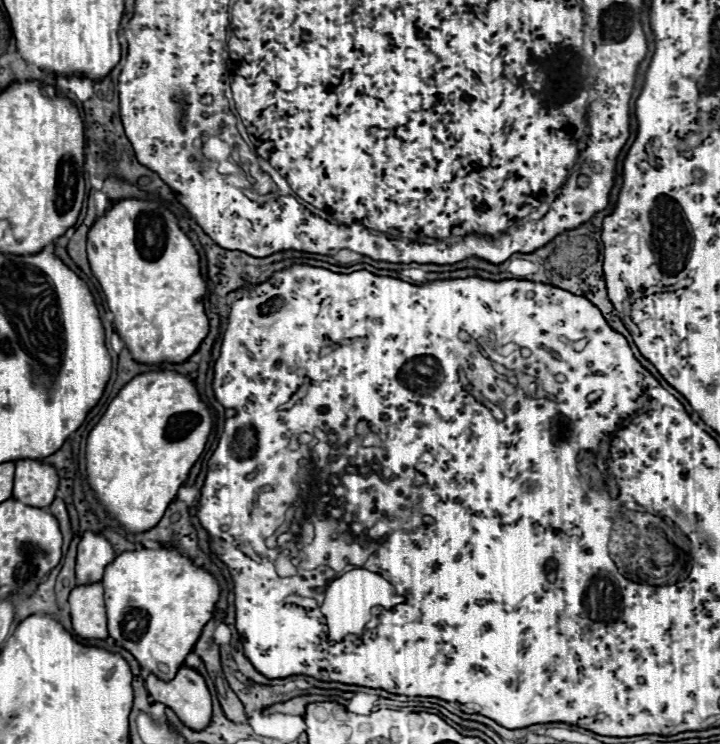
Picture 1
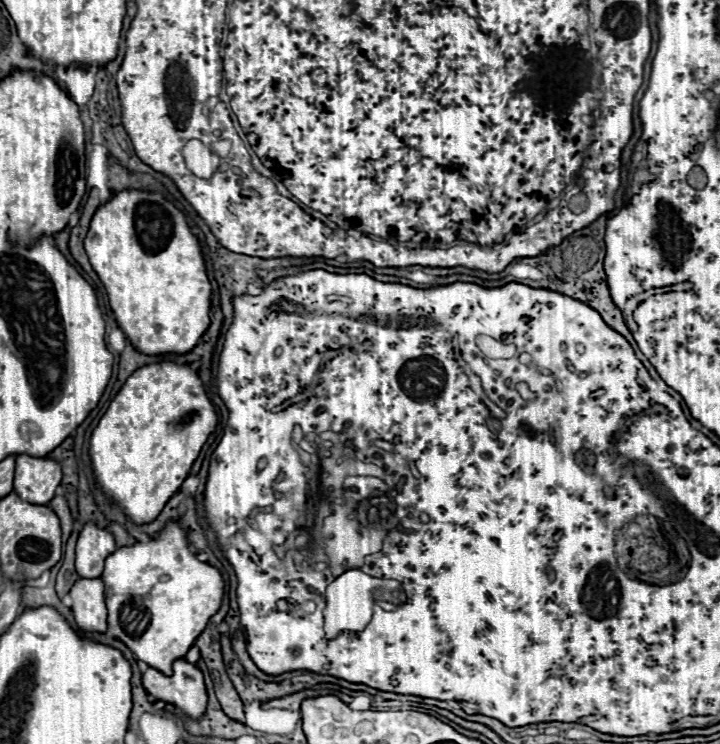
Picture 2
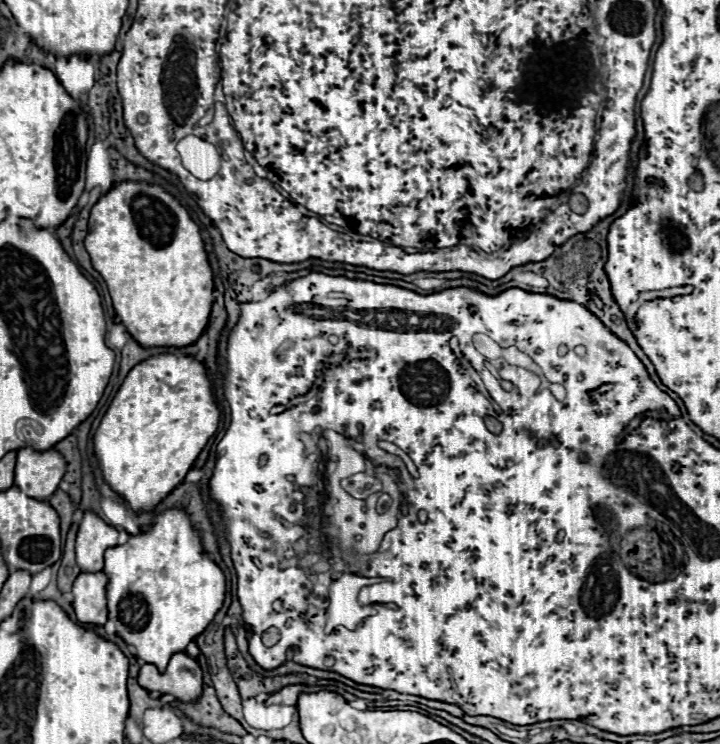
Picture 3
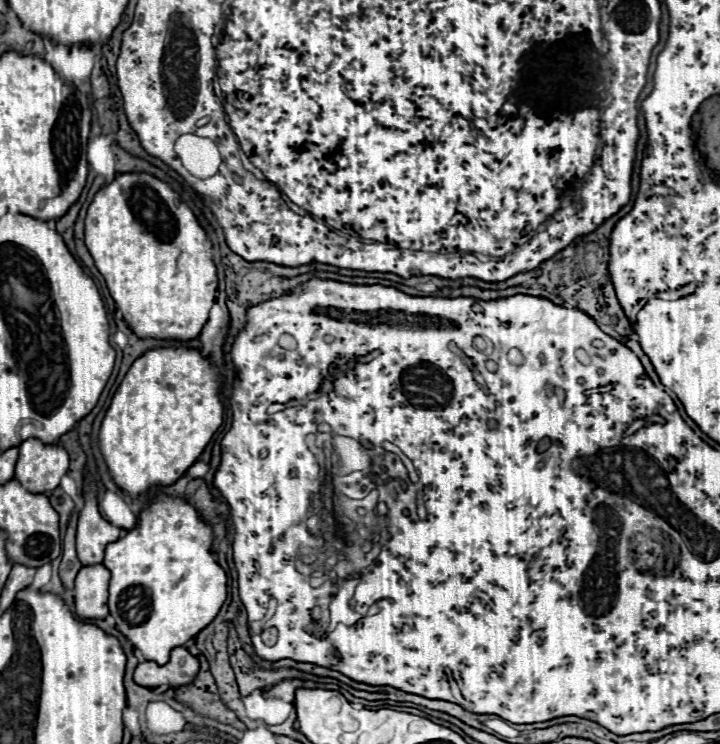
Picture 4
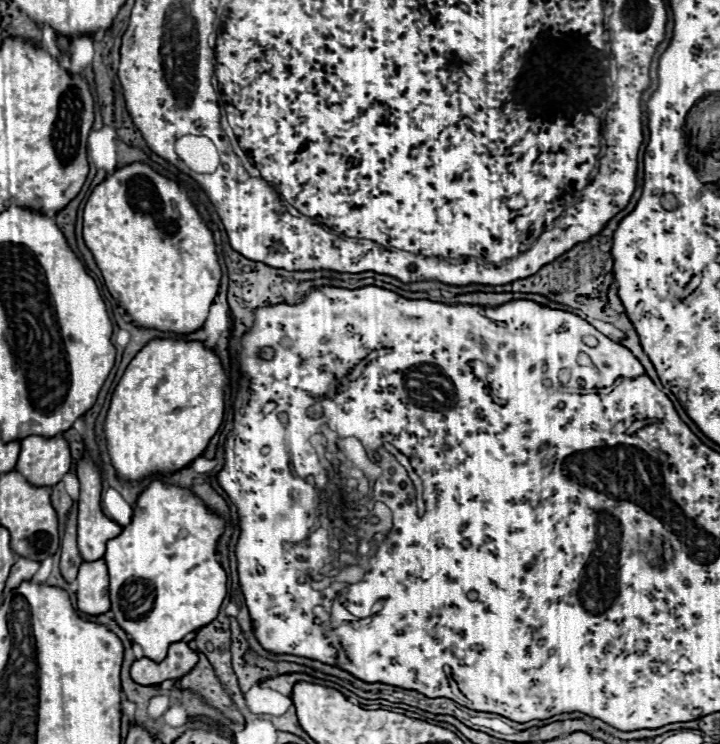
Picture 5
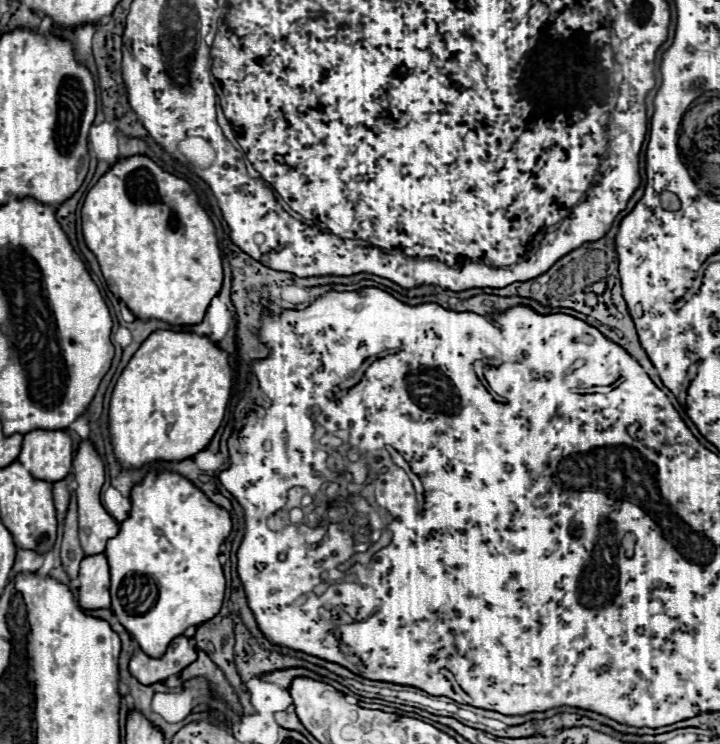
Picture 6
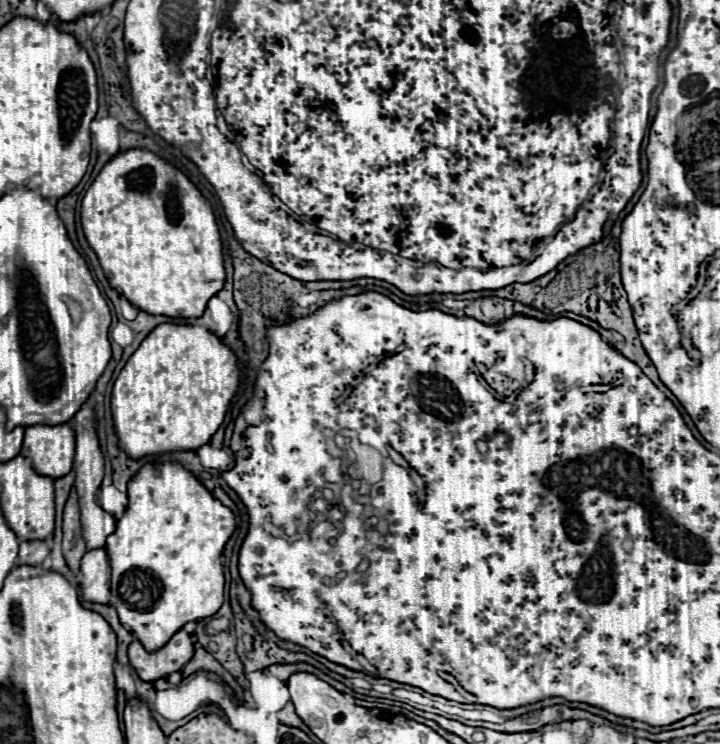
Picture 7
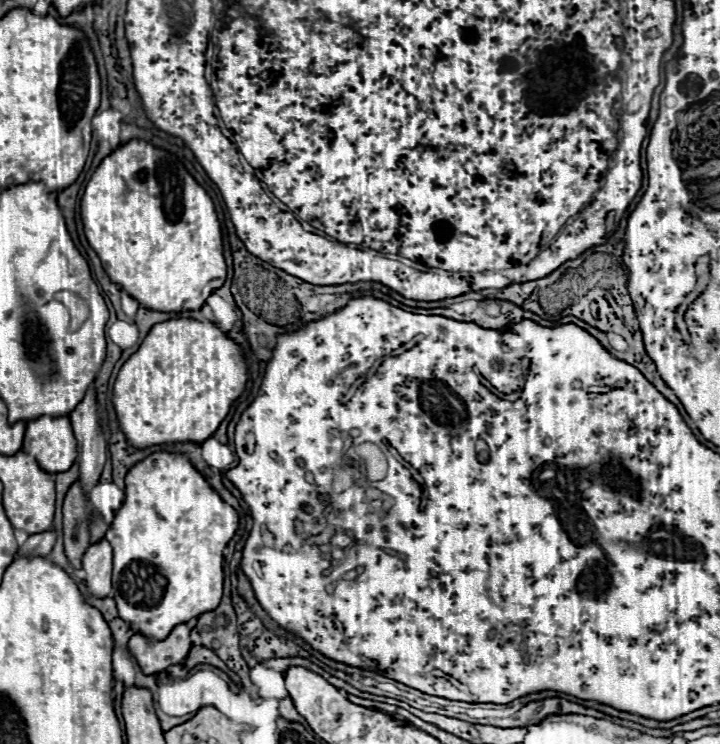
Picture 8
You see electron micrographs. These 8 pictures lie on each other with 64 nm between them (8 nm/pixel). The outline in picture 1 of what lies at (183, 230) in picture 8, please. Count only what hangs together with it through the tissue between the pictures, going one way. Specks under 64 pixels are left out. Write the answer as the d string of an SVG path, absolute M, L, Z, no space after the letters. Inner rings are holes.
M120 200L88 232L88 260L92 274L100 282L108 310L114 314L114 328L140 364L180 364L186 362L208 334L204 314L206 282L200 276L200 258L190 238L180 230L176 216L158 200Z

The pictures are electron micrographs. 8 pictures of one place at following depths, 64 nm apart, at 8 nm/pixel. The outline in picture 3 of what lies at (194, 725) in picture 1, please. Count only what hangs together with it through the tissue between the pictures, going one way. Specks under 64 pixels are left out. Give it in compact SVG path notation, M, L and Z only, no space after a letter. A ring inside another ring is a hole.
M178 652L170 658L166 672L158 672L154 664L144 664L138 674L142 688L160 694L172 694L176 700L194 704L202 696L202 670L196 660Z

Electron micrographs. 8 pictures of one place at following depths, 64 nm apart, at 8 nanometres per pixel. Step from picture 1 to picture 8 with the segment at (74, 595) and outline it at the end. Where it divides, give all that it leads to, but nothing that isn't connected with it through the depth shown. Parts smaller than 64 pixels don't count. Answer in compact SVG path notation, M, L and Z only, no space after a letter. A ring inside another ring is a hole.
M106 540L92 544L82 558L82 570L86 572L88 594L96 598L106 598L110 594L112 546Z

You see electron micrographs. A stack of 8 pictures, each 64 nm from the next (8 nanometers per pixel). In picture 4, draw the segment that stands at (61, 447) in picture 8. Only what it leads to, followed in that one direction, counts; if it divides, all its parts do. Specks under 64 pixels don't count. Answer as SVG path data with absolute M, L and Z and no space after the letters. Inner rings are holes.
M36 438L20 446L14 478L32 494L46 494L58 488L60 478L68 472L68 454L58 444L42 444Z

